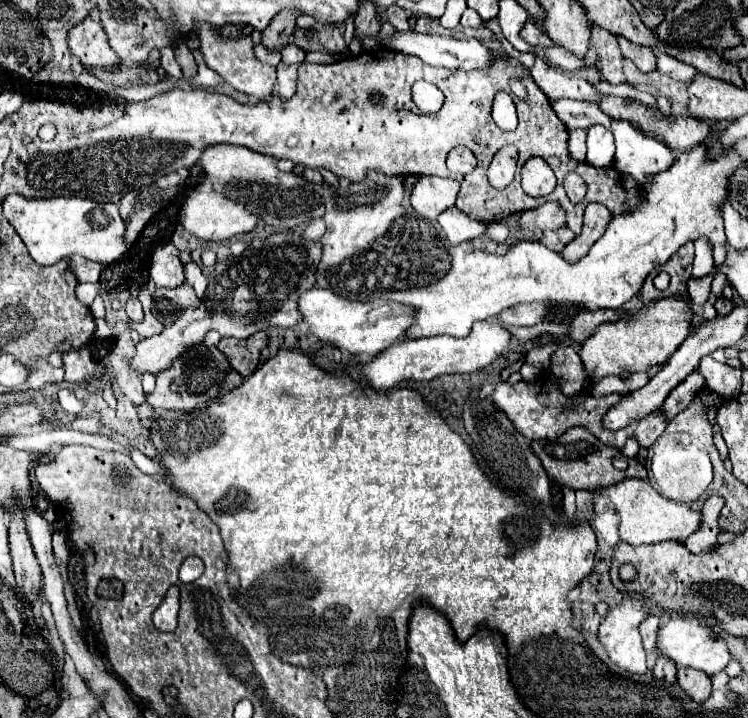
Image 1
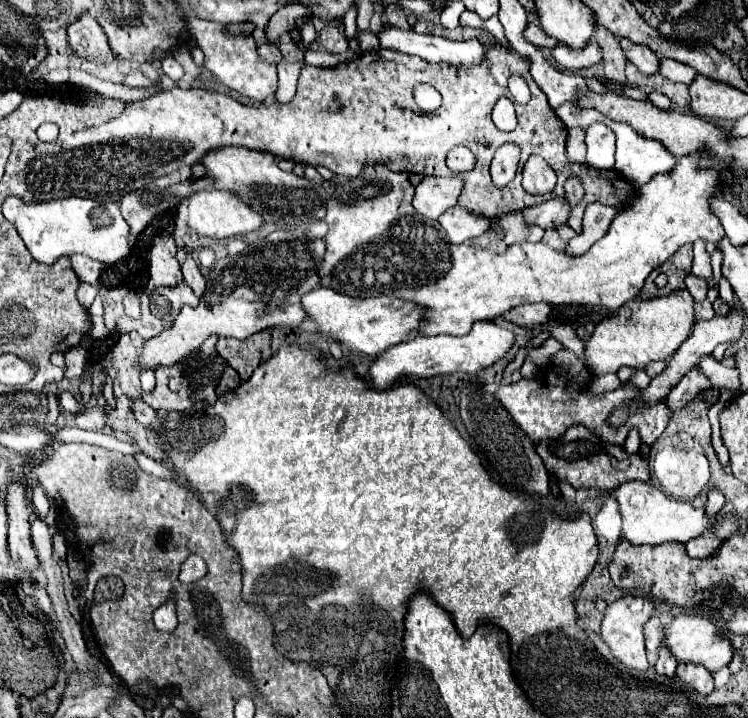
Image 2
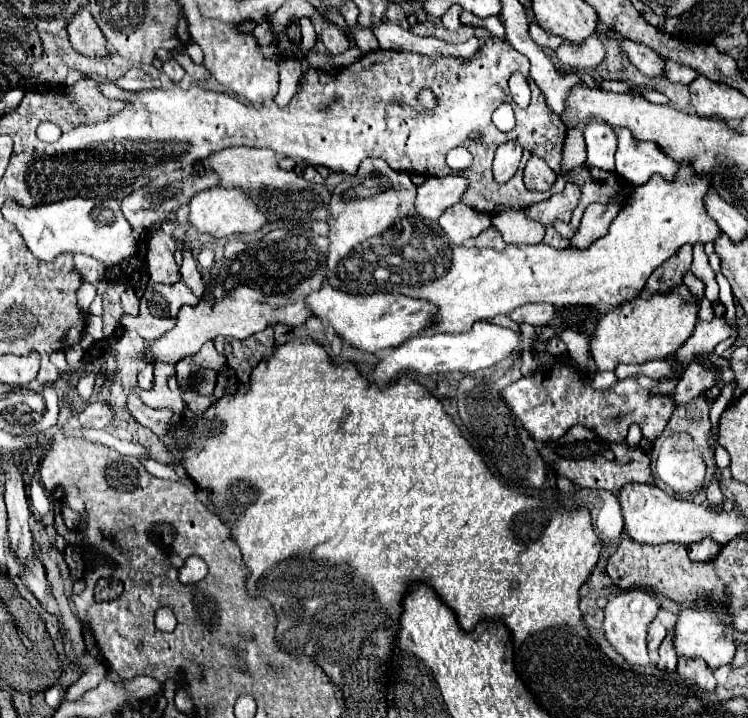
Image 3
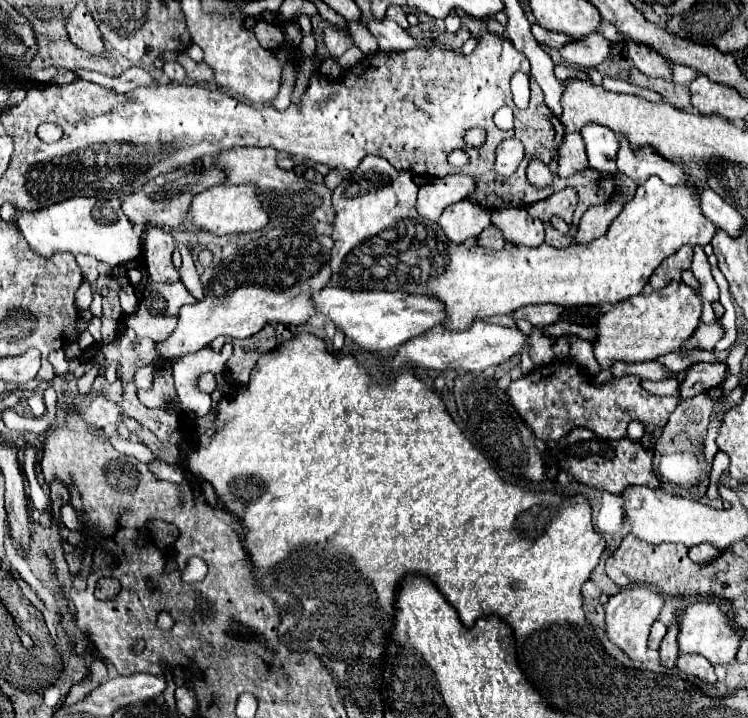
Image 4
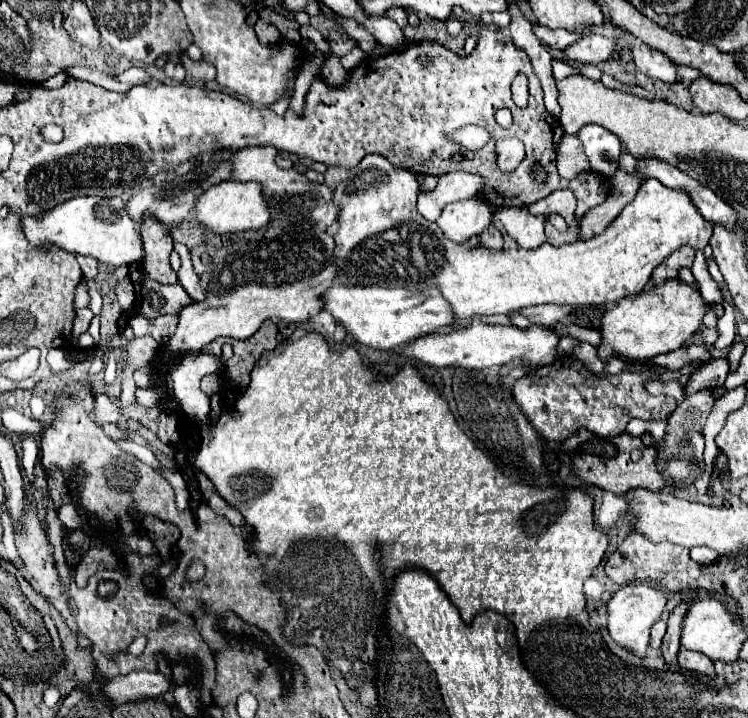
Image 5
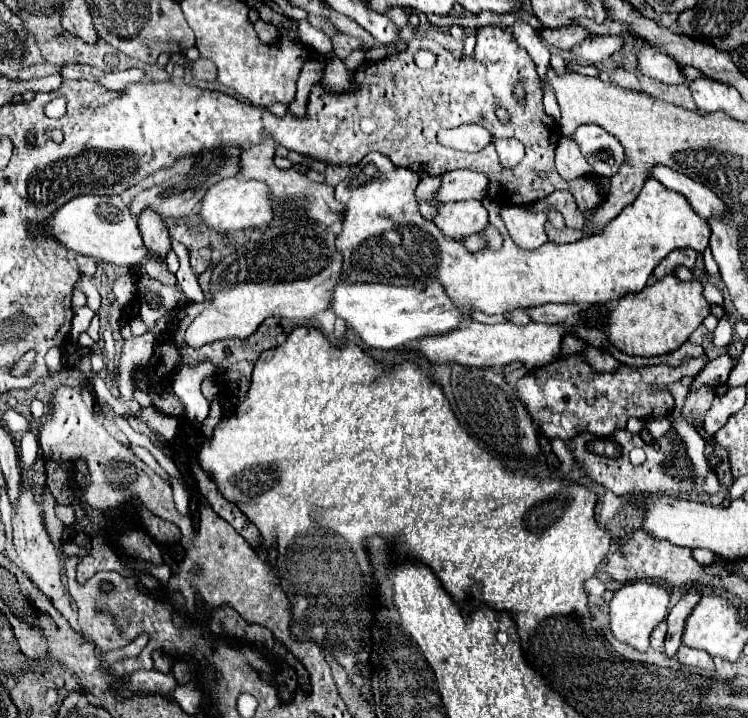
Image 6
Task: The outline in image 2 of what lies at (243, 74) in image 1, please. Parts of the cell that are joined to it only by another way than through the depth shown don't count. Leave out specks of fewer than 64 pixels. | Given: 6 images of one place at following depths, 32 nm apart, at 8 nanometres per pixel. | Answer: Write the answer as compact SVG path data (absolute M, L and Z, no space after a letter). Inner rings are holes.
M194 10L188 14L188 30L204 52L204 66L224 86L228 86L230 90L234 90L250 100L256 100L256 102L264 102L276 94L276 88L278 88L276 64L264 62L260 58L252 36L232 36L226 32L224 24L218 24L212 20L200 20Z

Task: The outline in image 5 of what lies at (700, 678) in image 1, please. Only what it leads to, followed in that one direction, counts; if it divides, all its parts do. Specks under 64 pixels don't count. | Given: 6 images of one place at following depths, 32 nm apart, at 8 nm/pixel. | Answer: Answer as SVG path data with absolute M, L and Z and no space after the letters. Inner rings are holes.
M680 648L680 652L678 652L678 664L682 668L686 668L686 670L694 670L694 672L700 672L700 674L714 676L714 664L702 652Z

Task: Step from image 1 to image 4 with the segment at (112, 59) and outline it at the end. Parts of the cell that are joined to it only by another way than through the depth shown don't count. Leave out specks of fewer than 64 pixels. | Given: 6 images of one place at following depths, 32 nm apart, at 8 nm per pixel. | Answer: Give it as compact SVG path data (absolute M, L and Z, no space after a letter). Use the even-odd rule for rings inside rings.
M78 2L76 8L70 12L70 18L66 20L66 30L68 30L70 40L82 50L88 50L88 52L104 50L102 34L98 26L94 24L94 18L84 2Z

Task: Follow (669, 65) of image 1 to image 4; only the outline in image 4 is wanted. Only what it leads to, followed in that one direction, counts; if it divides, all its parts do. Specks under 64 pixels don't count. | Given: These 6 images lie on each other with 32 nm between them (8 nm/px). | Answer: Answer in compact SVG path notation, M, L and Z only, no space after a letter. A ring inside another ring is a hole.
M672 64L672 68L674 68L674 82L678 82L678 84L686 84L686 86L688 86L688 84L698 76L698 72L696 72L696 70L686 68L686 66Z

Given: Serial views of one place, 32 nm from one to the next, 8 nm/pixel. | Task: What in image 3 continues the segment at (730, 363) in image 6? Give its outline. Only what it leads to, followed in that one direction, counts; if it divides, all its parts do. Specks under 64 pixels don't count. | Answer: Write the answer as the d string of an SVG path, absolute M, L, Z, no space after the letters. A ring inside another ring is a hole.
M692 362L692 366L688 366L684 376L678 380L678 386L676 386L672 398L676 400L678 406L686 404L688 400L700 396L700 392L710 390L718 382L718 378L720 378L718 368L710 370L700 362Z

